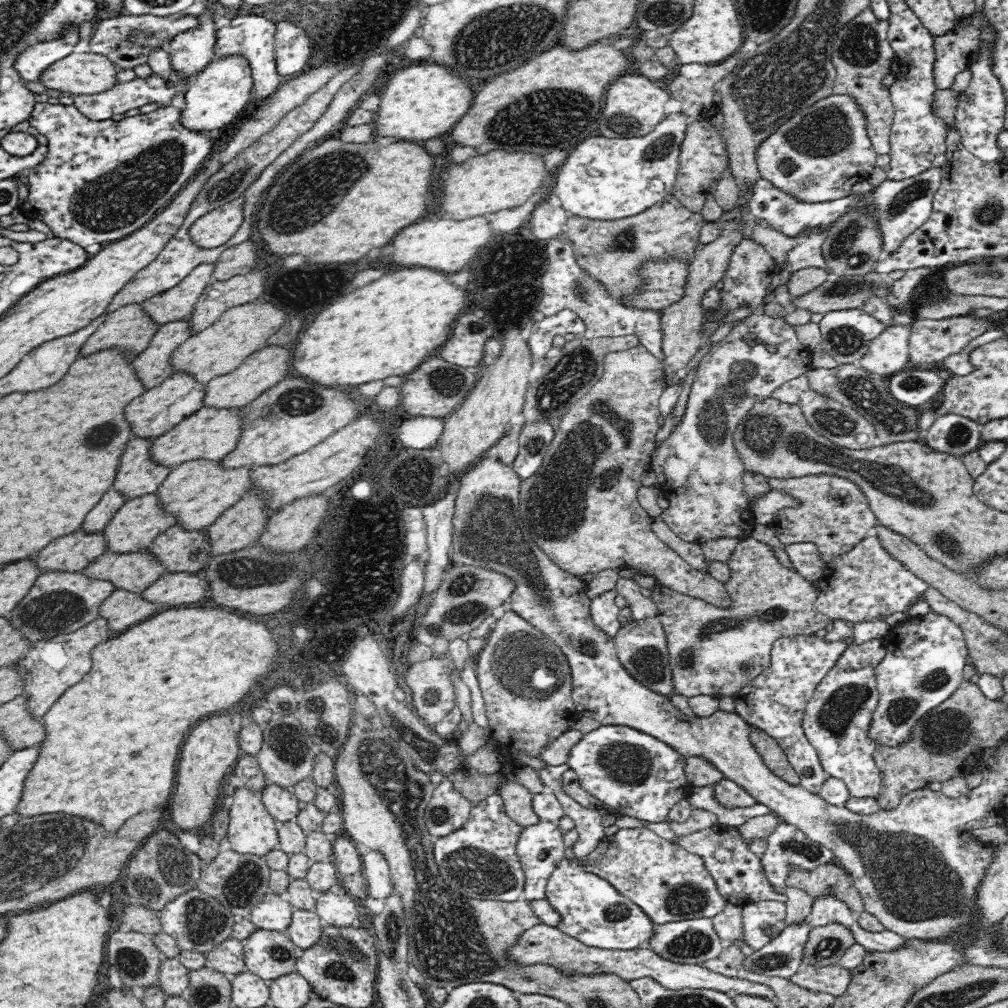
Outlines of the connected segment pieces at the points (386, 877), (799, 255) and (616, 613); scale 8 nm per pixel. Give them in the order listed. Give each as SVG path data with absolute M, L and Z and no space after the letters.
M370 852L362 858L365 867L363 872L369 883L368 896L374 900L388 900L396 892L391 882L391 873L387 862L382 858L382 855Z
M810 236L786 251L786 256L790 259L789 272L792 274L802 270L802 268L822 268L830 274L826 268L826 261L821 257L819 246L824 242L825 236Z
M616 587L612 590L606 590L606 592L602 592L602 594L598 594L592 599L590 606L595 622L601 628L604 628L608 635L613 637L622 626L622 620L620 620L622 618L620 616L621 610L616 607L616 596L618 596Z

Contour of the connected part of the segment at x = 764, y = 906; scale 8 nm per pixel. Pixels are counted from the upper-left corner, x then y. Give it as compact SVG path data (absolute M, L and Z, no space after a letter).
M768 900L742 907L744 944L753 953L764 949L787 925L786 903Z

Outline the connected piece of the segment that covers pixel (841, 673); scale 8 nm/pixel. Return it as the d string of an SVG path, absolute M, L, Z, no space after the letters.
M871 639L862 644L847 646L833 662L813 692L803 716L803 727L810 743L817 752L823 771L832 778L844 782L851 798L876 797L881 787L880 767L876 764L874 751L877 742L870 734L873 714L879 702L879 690L875 680L875 664L885 655L881 639Z

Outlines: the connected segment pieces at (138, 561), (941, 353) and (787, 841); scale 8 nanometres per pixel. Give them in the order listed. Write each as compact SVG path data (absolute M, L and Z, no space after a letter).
M148 549L139 551L106 551L82 569L94 578L112 579L116 588L143 592L167 573L164 561Z
M971 316L950 317L940 320L915 318L910 325L909 349L910 361L914 365L942 364L946 358L966 349L972 340L984 334L987 321Z
M782 822L778 829L768 837L769 848L767 854L762 857L762 863L766 868L766 875L769 882L774 886L780 888L787 888L787 881L795 873L808 873L815 872L819 866L835 863L835 855L828 846L811 840L802 830L798 829L792 824Z

